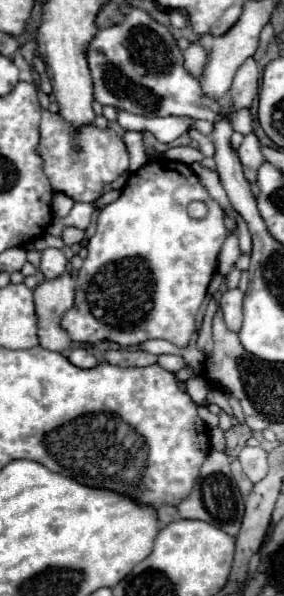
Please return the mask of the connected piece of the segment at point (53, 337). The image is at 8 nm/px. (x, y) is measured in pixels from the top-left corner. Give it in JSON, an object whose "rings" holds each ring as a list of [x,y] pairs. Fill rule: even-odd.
{"rings":[[[65,272],[57,278],[47,278],[33,292],[35,292],[35,308],[39,318],[39,344],[55,352],[69,350],[71,338],[59,326],[59,320],[73,306],[73,298],[75,298],[73,276]]]}

